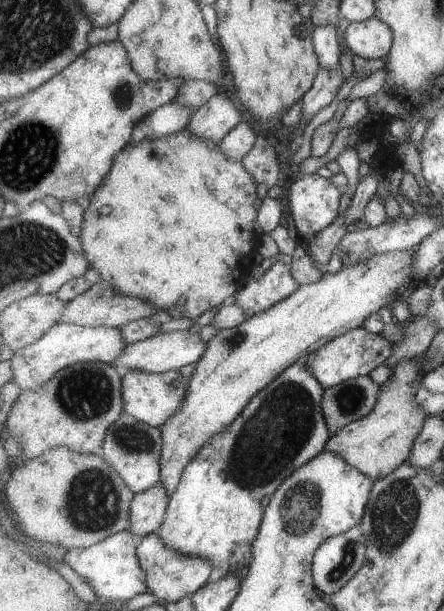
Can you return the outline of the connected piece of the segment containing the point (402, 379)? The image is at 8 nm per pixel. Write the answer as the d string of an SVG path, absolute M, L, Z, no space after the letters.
M417 357L397 364L391 378L381 386L381 393L373 411L345 426L337 434L331 434L322 452L333 452L341 456L347 464L355 466L374 481L386 478L406 464L411 458L415 440L419 438L426 422L425 414L421 414L417 408L417 392L428 374L423 370L423 362L425 358Z

